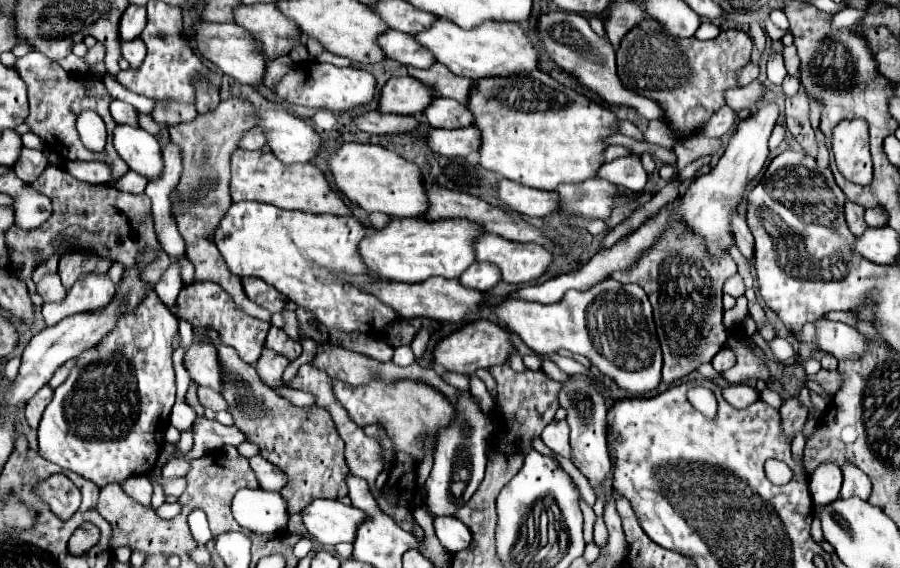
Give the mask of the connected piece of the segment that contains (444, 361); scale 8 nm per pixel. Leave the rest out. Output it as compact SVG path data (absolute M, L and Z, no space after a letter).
M477 320L471 324L465 324L461 330L453 332L445 340L441 340L435 348L435 364L443 366L445 370L461 372L461 374L473 374L479 368L491 368L495 364L505 364L511 354L511 334L501 328L495 322L489 320Z

